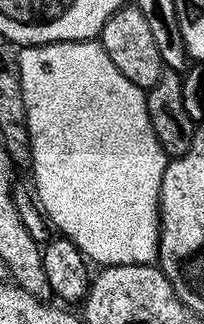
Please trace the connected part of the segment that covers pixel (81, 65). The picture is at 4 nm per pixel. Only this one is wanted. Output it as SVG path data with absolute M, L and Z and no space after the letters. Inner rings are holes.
M71 40L65 44L42 44L28 46L19 53L21 90L25 100L25 114L28 118L29 140L32 147L30 172L36 179L34 195L51 227L57 228L63 239L74 242L78 250L93 265L110 264L151 264L157 259L160 251L160 187L162 174L168 165L169 156L162 150L154 130L150 126L150 114L145 89L134 86L130 78L122 78L122 73L114 62L110 62L110 54L99 42L90 40Z

